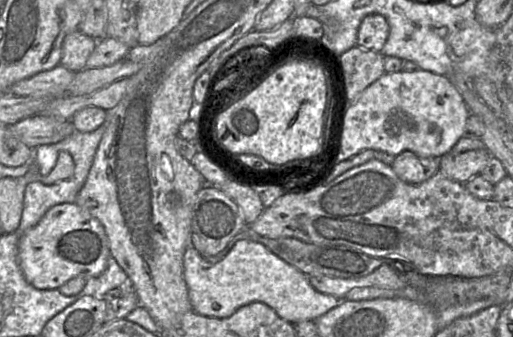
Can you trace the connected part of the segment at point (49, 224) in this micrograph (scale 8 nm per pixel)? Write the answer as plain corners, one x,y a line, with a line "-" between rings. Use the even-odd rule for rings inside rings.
75,202
50,208
34,227
23,233
18,243
22,272
28,283
41,290
58,289
77,276
98,276
106,269
109,256
102,224

